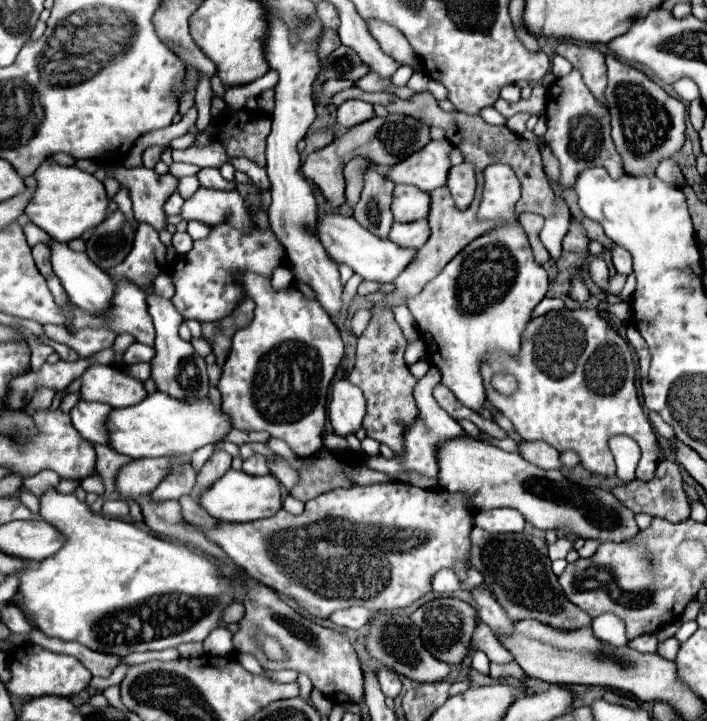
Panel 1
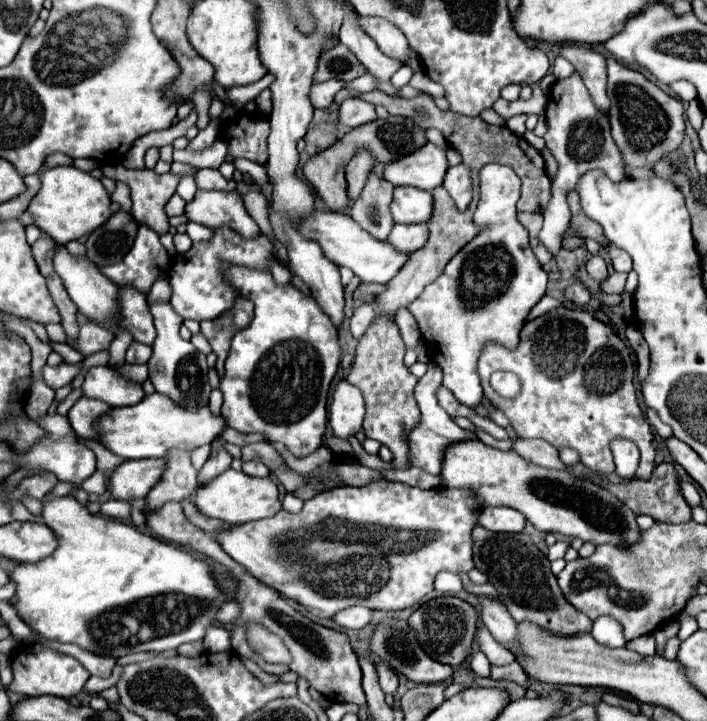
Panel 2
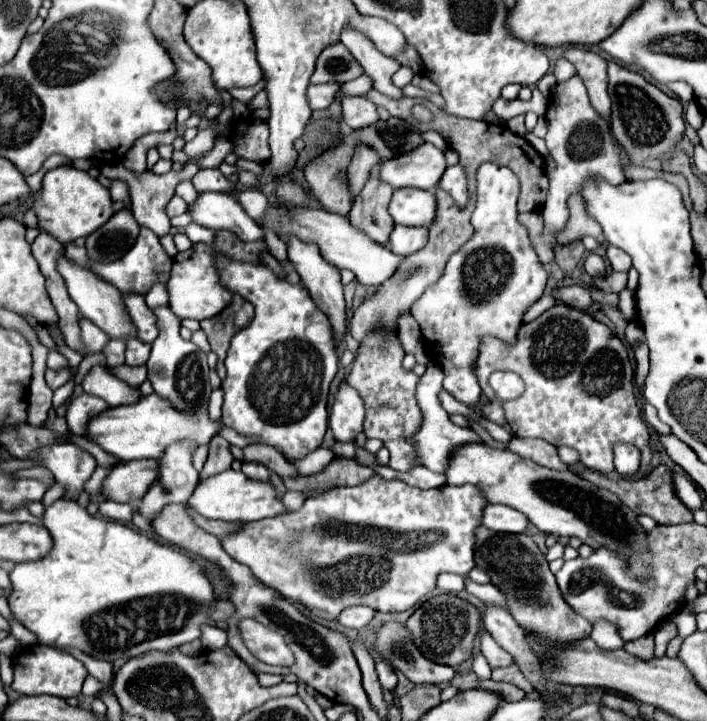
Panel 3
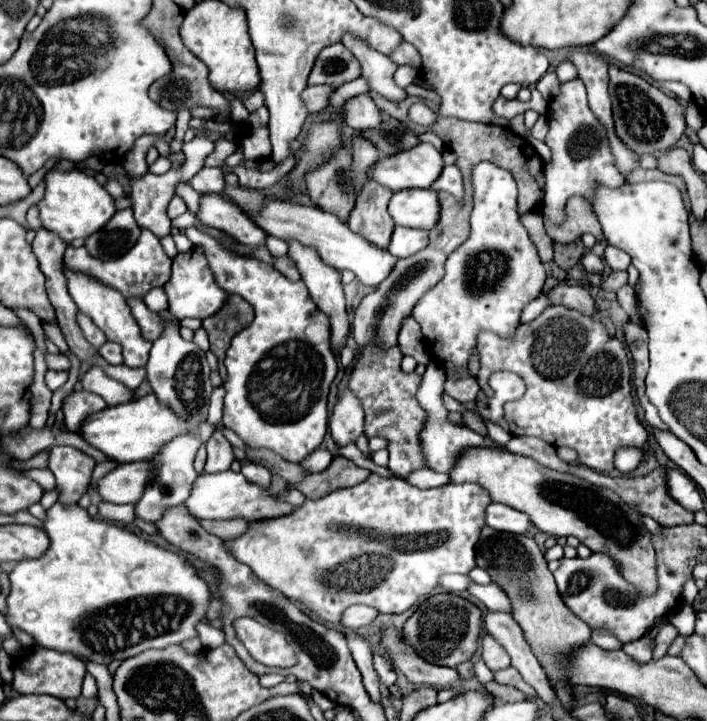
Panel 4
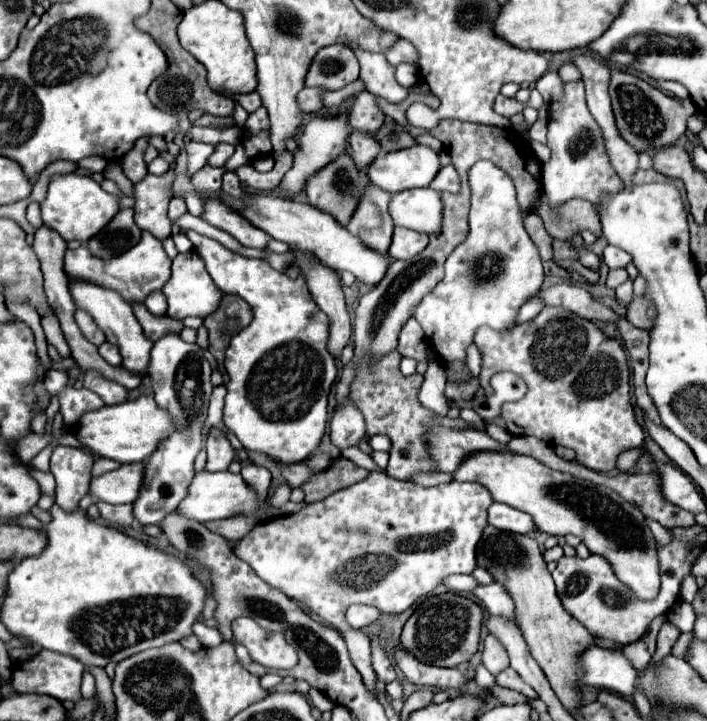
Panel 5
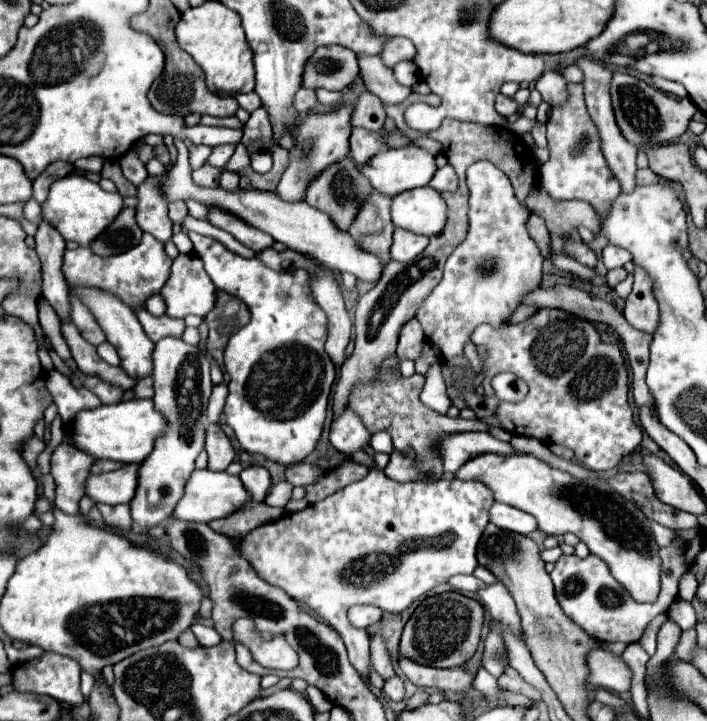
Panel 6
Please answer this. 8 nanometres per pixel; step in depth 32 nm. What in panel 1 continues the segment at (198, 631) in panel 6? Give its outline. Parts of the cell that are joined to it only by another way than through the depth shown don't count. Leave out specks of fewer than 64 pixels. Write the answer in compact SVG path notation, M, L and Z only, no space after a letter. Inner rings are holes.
M218 626L214 628L208 638L204 640L204 652L210 656L226 656L226 654L234 654L234 646L232 646L232 632L226 626Z

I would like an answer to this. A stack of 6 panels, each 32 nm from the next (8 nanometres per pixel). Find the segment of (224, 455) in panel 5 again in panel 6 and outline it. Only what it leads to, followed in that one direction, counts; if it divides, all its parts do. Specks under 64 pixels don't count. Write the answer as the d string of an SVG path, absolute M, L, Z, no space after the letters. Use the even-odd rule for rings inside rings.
M210 424L206 430L206 452L210 470L226 470L236 458L236 450L218 424Z

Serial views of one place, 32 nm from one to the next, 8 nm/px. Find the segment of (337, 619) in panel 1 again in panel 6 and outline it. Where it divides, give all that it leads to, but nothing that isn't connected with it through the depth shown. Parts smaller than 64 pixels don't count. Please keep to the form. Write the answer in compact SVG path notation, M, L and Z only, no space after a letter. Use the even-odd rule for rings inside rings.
M352 606L350 612L348 612L348 618L350 618L352 626L364 630L364 628L380 622L382 612L376 606Z

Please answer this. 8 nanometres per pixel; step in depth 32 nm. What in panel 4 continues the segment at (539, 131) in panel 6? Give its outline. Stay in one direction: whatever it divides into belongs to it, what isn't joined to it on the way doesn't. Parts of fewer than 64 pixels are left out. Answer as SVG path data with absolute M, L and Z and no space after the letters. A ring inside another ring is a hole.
M540 115L535 126L531 129L530 134L534 138L544 141L548 132L548 126L545 125L548 125L547 118Z

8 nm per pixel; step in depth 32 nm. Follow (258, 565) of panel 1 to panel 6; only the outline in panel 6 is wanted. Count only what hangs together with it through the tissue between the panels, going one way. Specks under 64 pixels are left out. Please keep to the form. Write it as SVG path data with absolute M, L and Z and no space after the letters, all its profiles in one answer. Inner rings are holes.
M372 468L368 472L368 476L364 480L358 480L338 492L334 492L332 496L316 502L316 504L308 504L304 510L300 512L292 512L292 514L286 514L282 516L280 520L276 522L270 522L270 524L264 524L260 528L254 528L252 532L248 532L246 538L242 538L242 544L240 544L240 552L244 554L244 558L254 566L254 570L258 572L260 578L264 578L266 582L282 588L288 596L292 596L296 602L302 602L306 606L310 606L322 620L326 620L328 626L332 626L340 638L344 640L346 644L346 650L348 650L348 658L352 662L352 666L364 676L368 678L368 664L370 664L370 650L368 650L368 644L370 644L369 636L365 630L354 628L348 620L348 608L356 606L356 604L374 604L382 610L388 610L388 612L402 612L406 610L418 596L426 594L428 590L432 590L434 586L438 584L444 584L448 582L448 578L456 576L456 574L472 574L474 568L478 566L478 560L476 560L476 546L478 546L478 540L486 528L486 524L490 522L488 520L488 508L492 508L494 504L494 496L492 496L492 490L486 486L486 484L480 484L476 480L438 480L434 484L424 484L424 482L408 482L408 484L400 484L400 482L394 482L394 480L388 480L384 476L382 470L378 468Z

